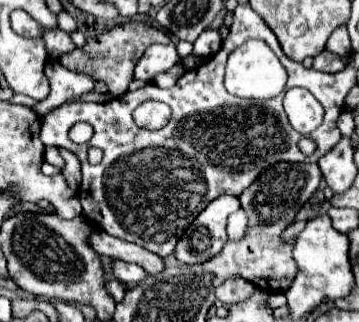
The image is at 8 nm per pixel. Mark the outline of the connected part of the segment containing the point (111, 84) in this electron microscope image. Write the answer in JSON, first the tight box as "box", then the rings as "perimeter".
{"box":[59,21,171,97],"perimeter":[[[131,21],[131,23],[123,23],[119,27],[113,27],[111,31],[103,33],[103,35],[89,39],[83,49],[75,49],[73,53],[63,55],[59,59],[59,63],[71,71],[93,75],[95,81],[103,81],[109,87],[109,93],[113,97],[119,97],[127,91],[129,83],[133,81],[133,67],[137,65],[137,61],[141,59],[145,49],[153,43],[169,43],[169,41],[171,41],[169,35],[165,35],[157,27],[141,23],[141,21],[135,21],[135,23]]]}

